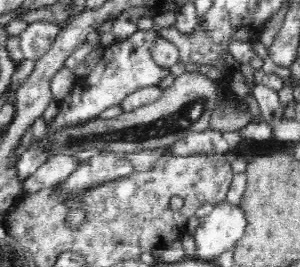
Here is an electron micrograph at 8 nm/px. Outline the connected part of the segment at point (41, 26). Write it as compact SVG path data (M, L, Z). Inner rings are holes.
M32 21L21 32L20 47L25 59L40 59L50 48L60 26L49 21Z

